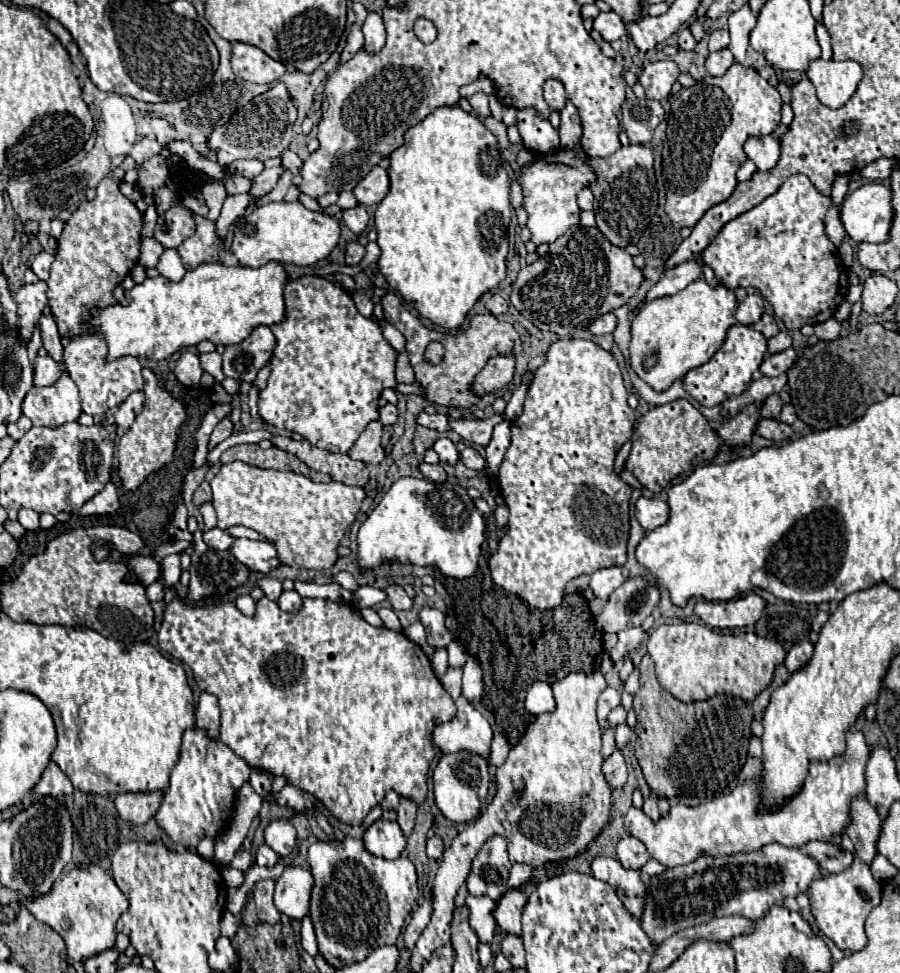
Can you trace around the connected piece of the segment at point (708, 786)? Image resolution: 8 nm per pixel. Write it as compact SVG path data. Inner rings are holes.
M650 658L640 662L640 690L634 694L634 710L638 714L638 742L634 746L638 764L650 790L656 796L698 796L712 798L722 794L728 784L740 774L748 742L752 738L752 720L756 714L764 714L770 694L790 678L784 664L778 664L774 678L752 702L744 702L734 696L714 696L698 702L678 702L656 680Z

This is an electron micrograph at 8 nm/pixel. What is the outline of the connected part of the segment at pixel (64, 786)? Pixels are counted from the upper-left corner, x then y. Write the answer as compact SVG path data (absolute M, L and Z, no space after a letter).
M50 762L50 764L46 766L46 770L42 772L42 778L38 780L38 784L36 784L32 790L36 790L36 794L42 794L42 796L52 794L52 796L56 796L56 798L68 796L68 794L74 792L74 788L72 788L68 776L66 776L54 762Z

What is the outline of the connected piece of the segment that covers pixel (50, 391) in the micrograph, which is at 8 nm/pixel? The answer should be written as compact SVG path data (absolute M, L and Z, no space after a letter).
M68 372L48 388L32 388L22 404L22 414L32 420L34 426L62 426L76 422L82 414L80 394Z

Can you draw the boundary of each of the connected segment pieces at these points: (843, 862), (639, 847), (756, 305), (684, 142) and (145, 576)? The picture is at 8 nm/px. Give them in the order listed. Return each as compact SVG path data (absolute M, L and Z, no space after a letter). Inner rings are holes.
M814 840L804 846L806 854L814 858L822 872L842 872L852 864L852 852L844 850L842 846L834 846L832 842Z
M626 836L618 842L616 854L618 854L618 860L624 868L634 868L634 870L642 868L650 860L648 850L644 848L644 844L640 840L632 838L632 836Z
M748 294L744 302L740 302L736 308L736 320L746 326L754 324L762 314L764 314L764 298L758 294Z
M732 64L724 76L706 76L690 88L682 88L672 102L672 122L668 122L668 152L664 152L662 168L666 174L666 214L674 228L694 228L708 208L724 202L736 188L736 168L746 160L742 144L748 134L764 136L780 124L782 98L754 68Z
M122 556L122 562L134 568L142 586L150 586L160 576L160 566L152 556Z

